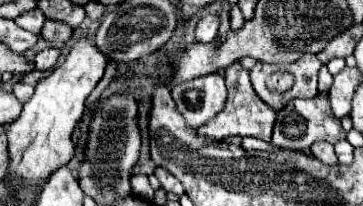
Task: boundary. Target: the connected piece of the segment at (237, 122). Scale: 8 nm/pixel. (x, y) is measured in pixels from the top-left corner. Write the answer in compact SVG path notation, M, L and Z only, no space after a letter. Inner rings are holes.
M234 62L234 66L230 66L230 68L226 68L226 88L228 88L228 102L226 102L224 110L218 112L210 122L200 126L196 130L198 136L210 138L210 140L222 140L228 136L254 136L264 142L270 142L276 112L270 110L270 106L258 98L258 94L254 92L254 88L250 84L248 70L244 70L238 62Z

